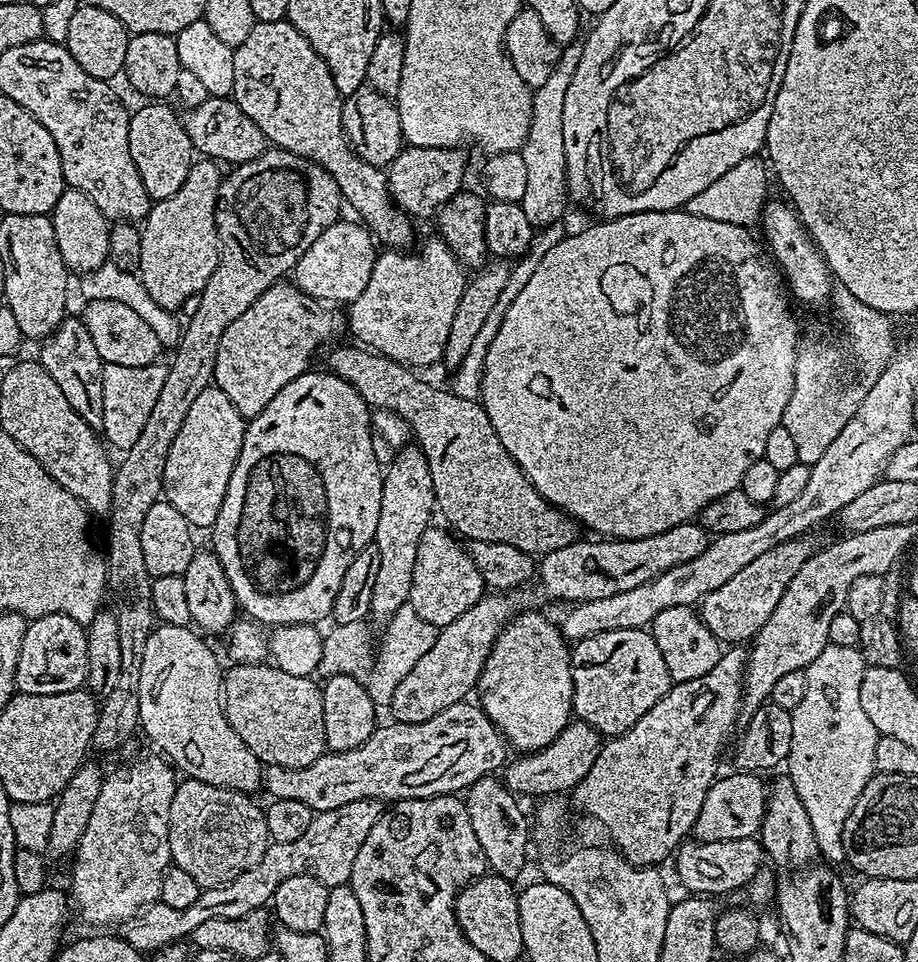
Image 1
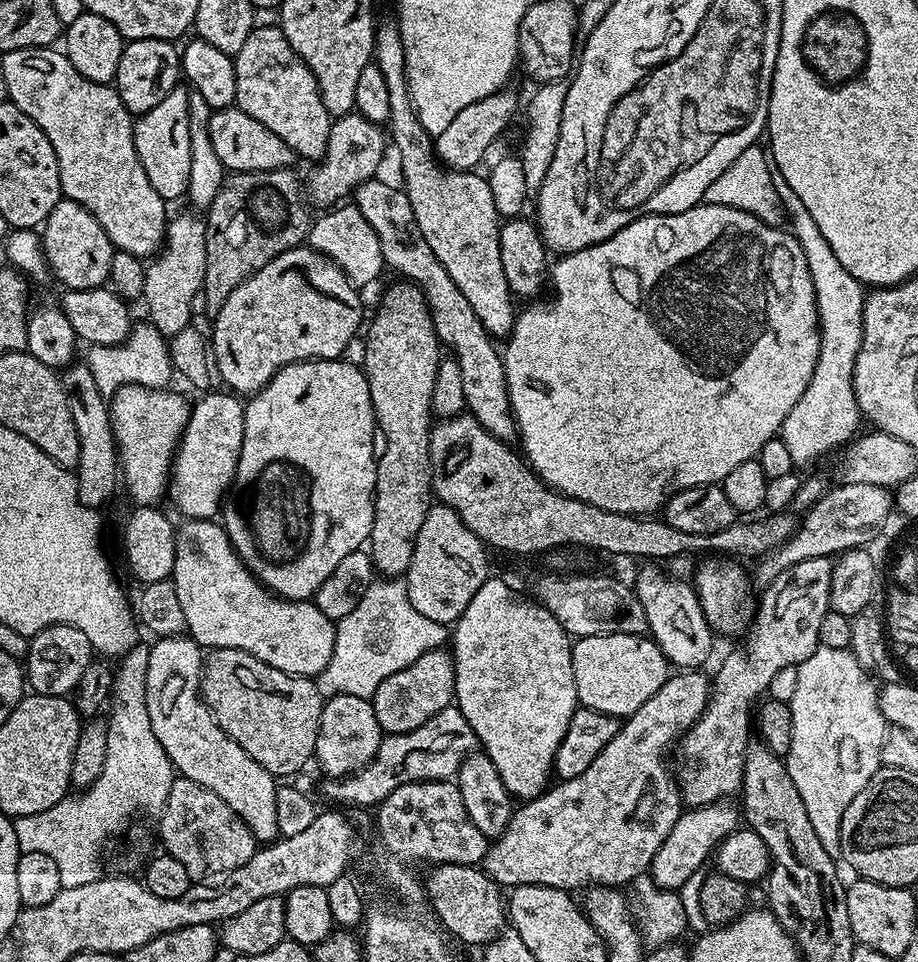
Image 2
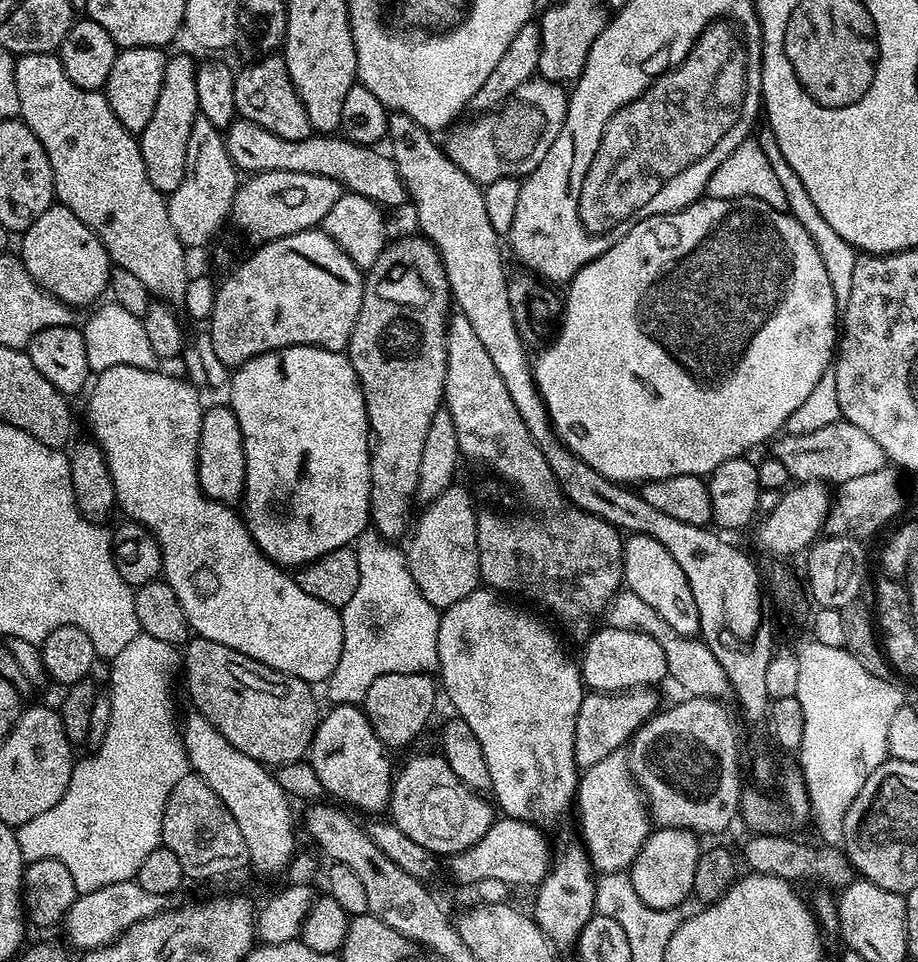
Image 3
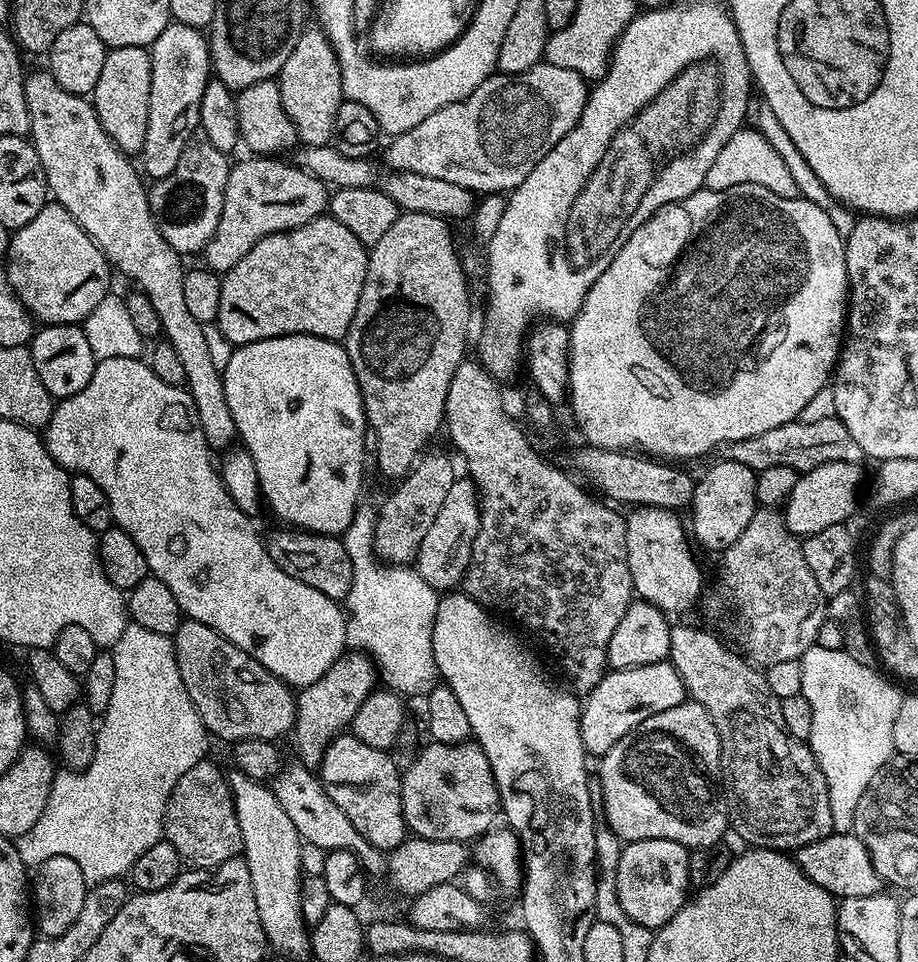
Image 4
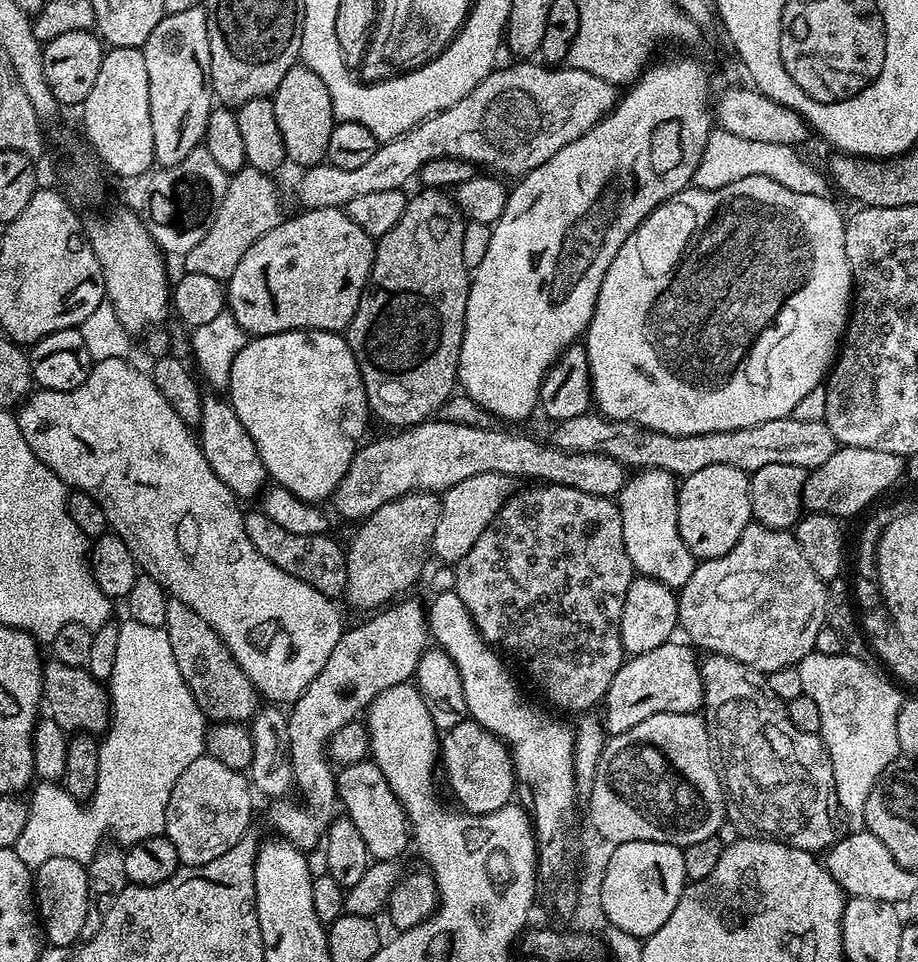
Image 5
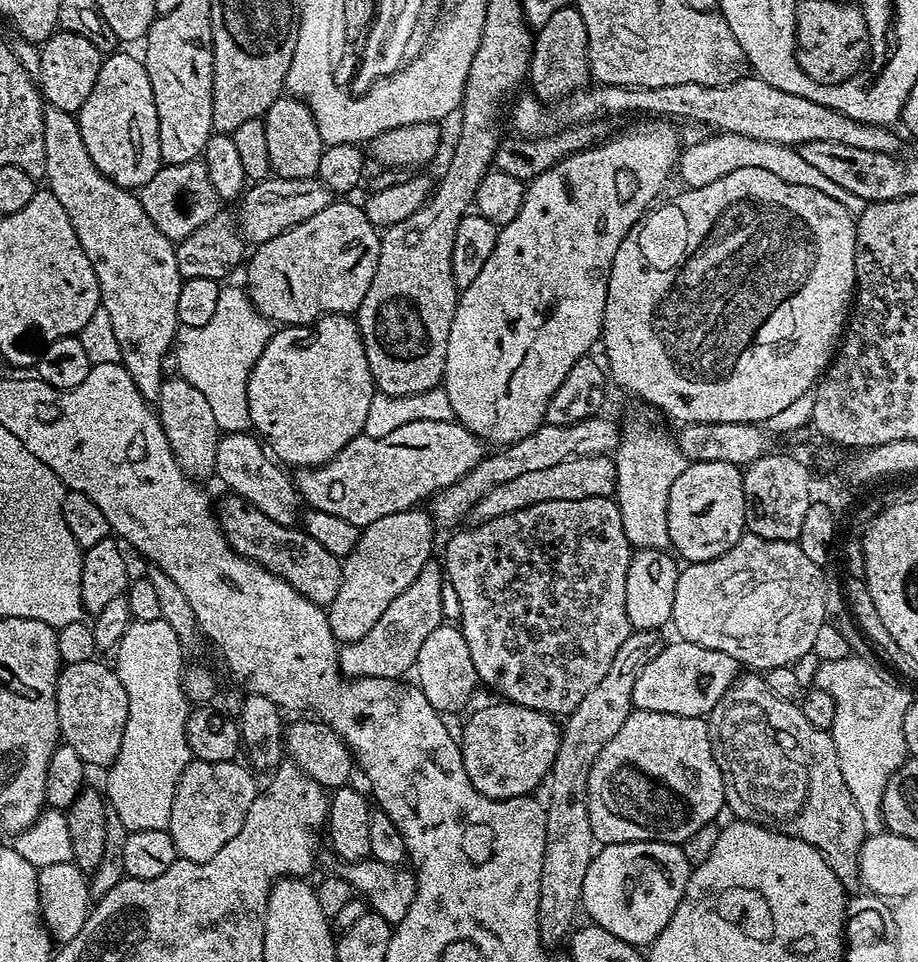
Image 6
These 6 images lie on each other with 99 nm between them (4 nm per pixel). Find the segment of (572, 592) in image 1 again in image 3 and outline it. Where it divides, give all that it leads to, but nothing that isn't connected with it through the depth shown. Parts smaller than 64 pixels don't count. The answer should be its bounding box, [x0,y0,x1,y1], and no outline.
[362,672,438,750]

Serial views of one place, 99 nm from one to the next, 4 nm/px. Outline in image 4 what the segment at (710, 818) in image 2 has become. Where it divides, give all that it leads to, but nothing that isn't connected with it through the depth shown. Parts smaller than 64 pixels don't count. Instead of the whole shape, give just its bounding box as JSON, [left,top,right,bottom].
[617,838,690,930]

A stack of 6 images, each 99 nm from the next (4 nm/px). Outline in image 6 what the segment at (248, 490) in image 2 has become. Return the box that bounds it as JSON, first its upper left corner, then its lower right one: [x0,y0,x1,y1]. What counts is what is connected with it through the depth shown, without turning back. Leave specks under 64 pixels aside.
[248,314,373,470]

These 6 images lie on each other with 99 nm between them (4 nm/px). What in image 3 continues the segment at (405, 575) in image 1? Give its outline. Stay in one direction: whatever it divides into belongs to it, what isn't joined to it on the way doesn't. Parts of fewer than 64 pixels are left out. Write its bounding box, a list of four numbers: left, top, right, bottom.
[346,235,453,542]

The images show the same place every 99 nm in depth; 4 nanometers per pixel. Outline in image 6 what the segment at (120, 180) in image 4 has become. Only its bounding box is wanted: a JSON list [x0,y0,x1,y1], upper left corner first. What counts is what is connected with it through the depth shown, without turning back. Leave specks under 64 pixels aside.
[215,431,302,528]

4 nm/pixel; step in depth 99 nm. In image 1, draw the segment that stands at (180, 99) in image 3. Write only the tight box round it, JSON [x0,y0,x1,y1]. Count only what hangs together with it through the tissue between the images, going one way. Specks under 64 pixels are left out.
[128,102,194,200]

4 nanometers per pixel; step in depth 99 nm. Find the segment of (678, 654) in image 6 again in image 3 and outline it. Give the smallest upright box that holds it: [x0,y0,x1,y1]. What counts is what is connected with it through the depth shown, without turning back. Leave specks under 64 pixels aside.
[574,687,658,770]

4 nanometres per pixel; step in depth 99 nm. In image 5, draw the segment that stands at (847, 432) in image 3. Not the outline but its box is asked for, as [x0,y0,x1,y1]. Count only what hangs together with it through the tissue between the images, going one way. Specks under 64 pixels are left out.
[554,410,838,478]

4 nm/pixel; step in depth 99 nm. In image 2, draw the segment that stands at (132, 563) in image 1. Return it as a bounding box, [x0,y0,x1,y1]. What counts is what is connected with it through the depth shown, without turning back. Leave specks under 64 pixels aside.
[202,168,314,313]

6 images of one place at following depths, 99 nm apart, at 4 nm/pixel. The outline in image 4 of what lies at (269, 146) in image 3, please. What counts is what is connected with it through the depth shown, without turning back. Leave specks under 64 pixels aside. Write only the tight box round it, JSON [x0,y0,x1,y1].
[294,144,478,222]

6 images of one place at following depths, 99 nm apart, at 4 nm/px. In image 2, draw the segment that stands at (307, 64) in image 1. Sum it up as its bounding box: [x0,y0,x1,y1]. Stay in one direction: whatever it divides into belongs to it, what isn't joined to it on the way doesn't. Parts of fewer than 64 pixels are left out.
[234,26,518,442]

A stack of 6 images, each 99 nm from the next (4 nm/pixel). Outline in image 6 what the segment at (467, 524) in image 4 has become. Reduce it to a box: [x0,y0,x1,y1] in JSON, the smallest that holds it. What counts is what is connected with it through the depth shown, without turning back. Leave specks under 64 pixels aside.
[470,455,616,521]

